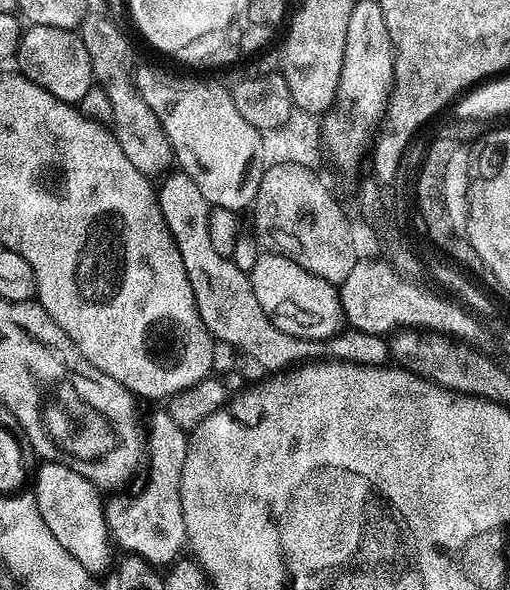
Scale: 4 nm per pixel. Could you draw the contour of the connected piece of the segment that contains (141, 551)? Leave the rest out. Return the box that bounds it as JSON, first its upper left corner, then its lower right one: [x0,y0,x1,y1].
[105,412,188,568]

